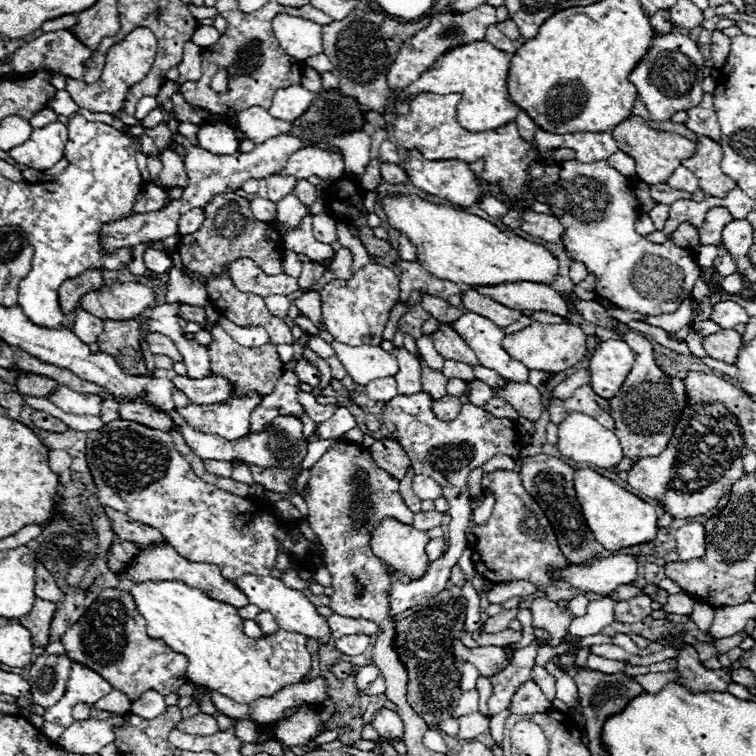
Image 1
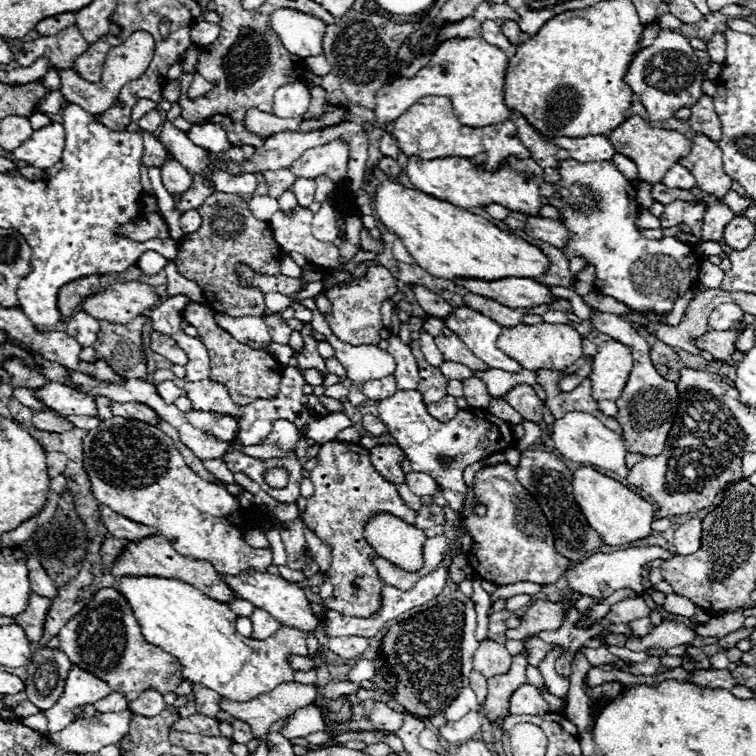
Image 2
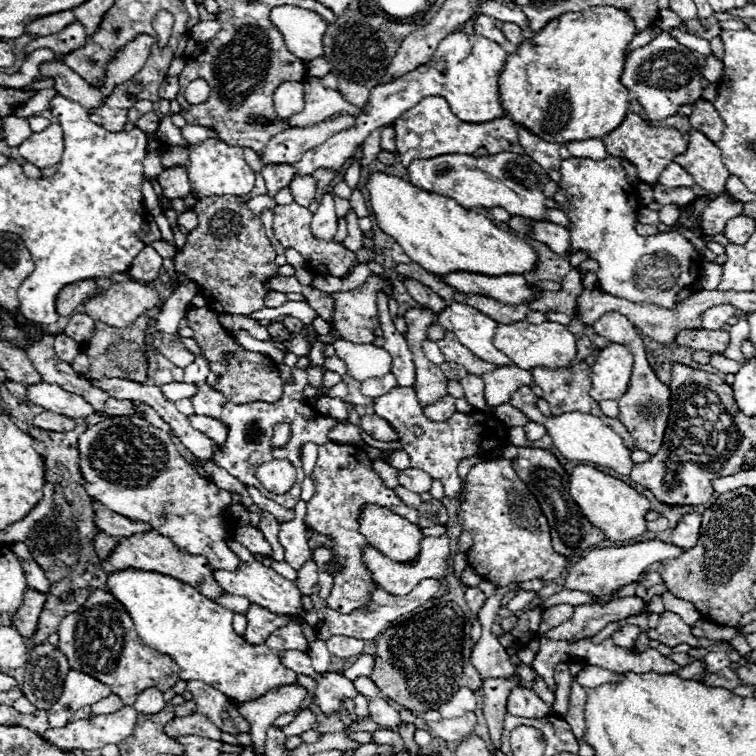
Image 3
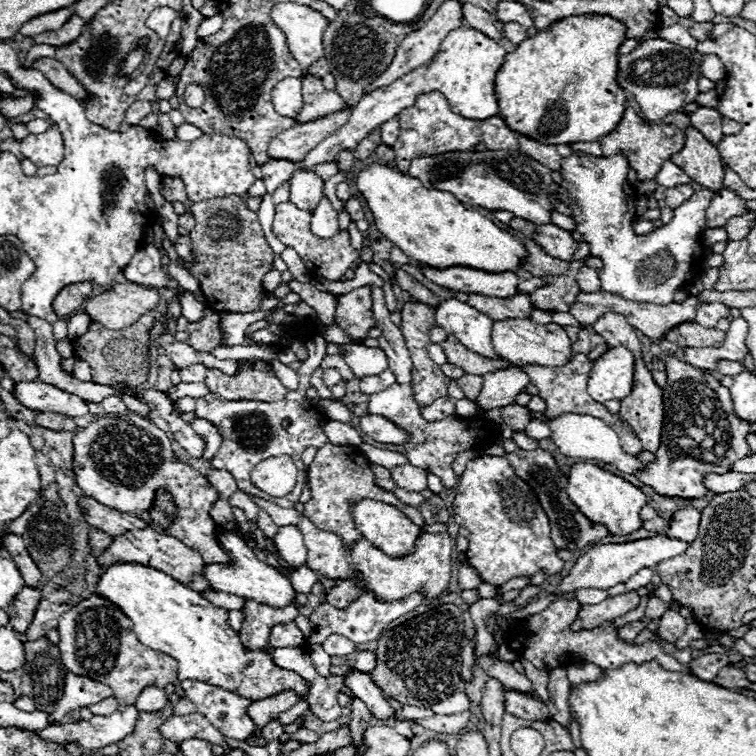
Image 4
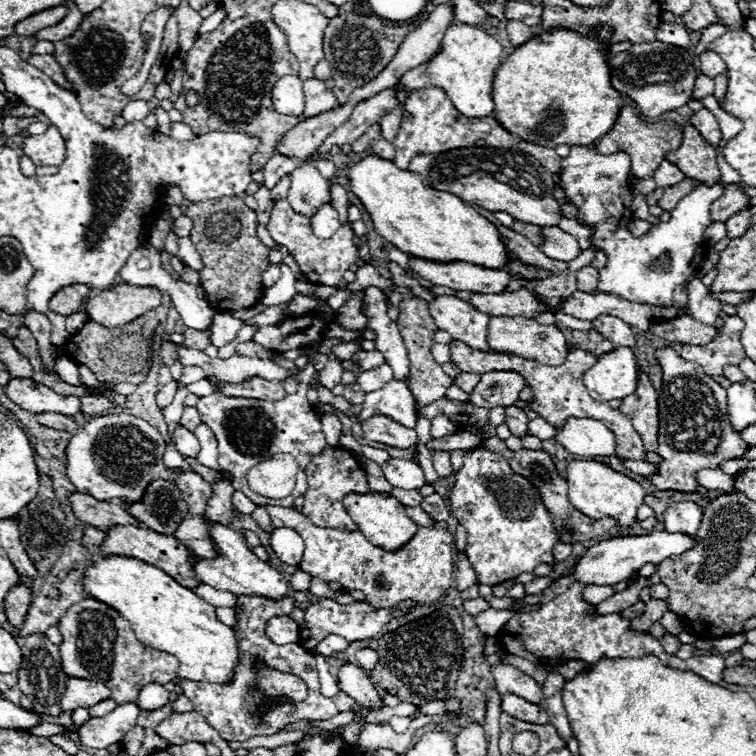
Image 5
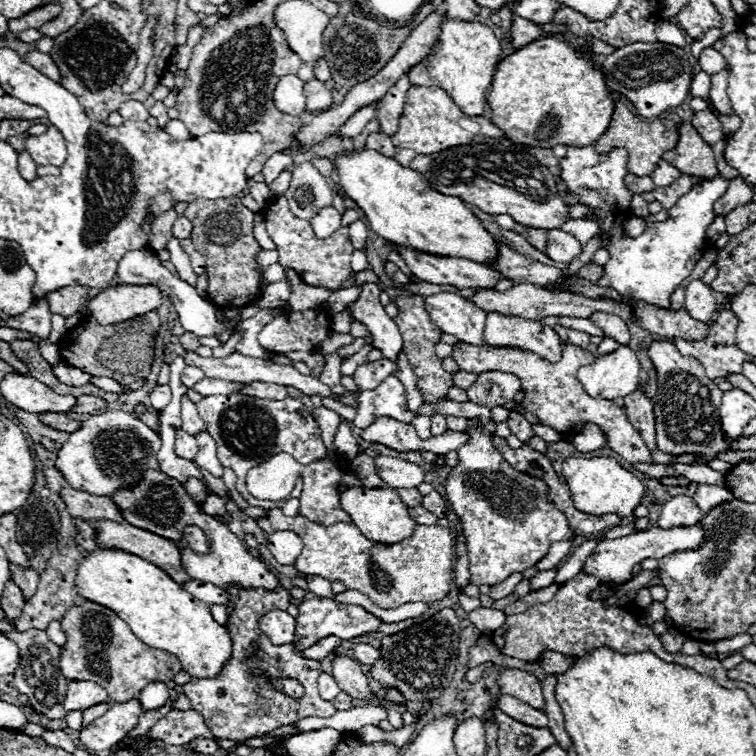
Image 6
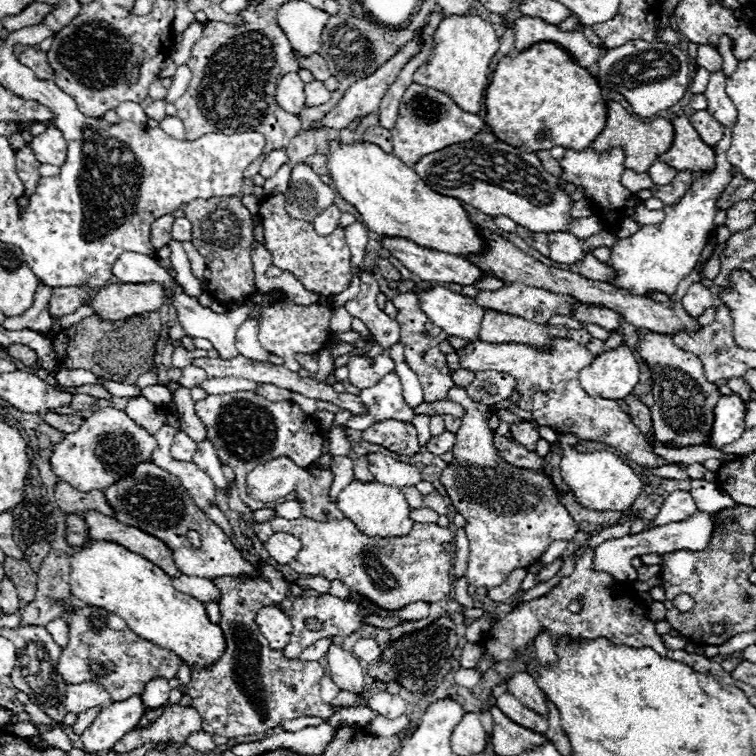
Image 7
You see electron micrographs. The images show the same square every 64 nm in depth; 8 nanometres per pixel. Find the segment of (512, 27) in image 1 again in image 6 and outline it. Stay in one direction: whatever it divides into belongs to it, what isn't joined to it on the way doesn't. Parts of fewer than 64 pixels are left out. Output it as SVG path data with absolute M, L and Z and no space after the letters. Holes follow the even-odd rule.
M514 18L512 24L510 24L510 34L512 34L512 44L516 48L522 48L526 44L530 44L532 40L538 40L542 36L548 36L544 34L536 24L524 20L524 18Z

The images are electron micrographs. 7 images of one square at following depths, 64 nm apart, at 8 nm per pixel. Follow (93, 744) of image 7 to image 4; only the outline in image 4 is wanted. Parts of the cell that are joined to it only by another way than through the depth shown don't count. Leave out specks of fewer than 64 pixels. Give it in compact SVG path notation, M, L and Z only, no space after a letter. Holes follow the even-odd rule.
M118 706L118 710L108 716L94 715L89 720L80 720L74 724L50 724L36 734L60 746L76 744L88 750L100 750L128 736L134 730L136 720L138 710L134 706Z

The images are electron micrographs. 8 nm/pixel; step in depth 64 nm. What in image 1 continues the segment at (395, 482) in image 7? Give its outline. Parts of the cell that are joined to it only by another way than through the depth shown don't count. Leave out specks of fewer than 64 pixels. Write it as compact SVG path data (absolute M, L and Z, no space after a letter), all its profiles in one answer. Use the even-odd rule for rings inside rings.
M414 476L412 490L414 490L414 494L420 500L436 500L436 498L442 498L442 486L436 480L428 478L428 476Z

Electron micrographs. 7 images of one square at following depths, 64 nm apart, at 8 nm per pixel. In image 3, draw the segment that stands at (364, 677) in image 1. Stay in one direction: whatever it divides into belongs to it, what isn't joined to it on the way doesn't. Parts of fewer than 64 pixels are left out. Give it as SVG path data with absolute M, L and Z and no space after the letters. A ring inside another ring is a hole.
M360 654L358 660L344 672L348 680L356 680L358 676L370 676L374 670L374 656L370 654Z

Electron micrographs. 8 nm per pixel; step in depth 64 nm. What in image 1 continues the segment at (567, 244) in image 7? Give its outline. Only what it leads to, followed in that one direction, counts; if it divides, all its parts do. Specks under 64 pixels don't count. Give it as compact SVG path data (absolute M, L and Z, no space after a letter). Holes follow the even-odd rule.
M532 210L522 212L522 226L520 228L532 236L538 236L538 238L544 238L544 240L556 242L556 244L560 244L562 234L564 234L562 224L554 216L538 214Z

